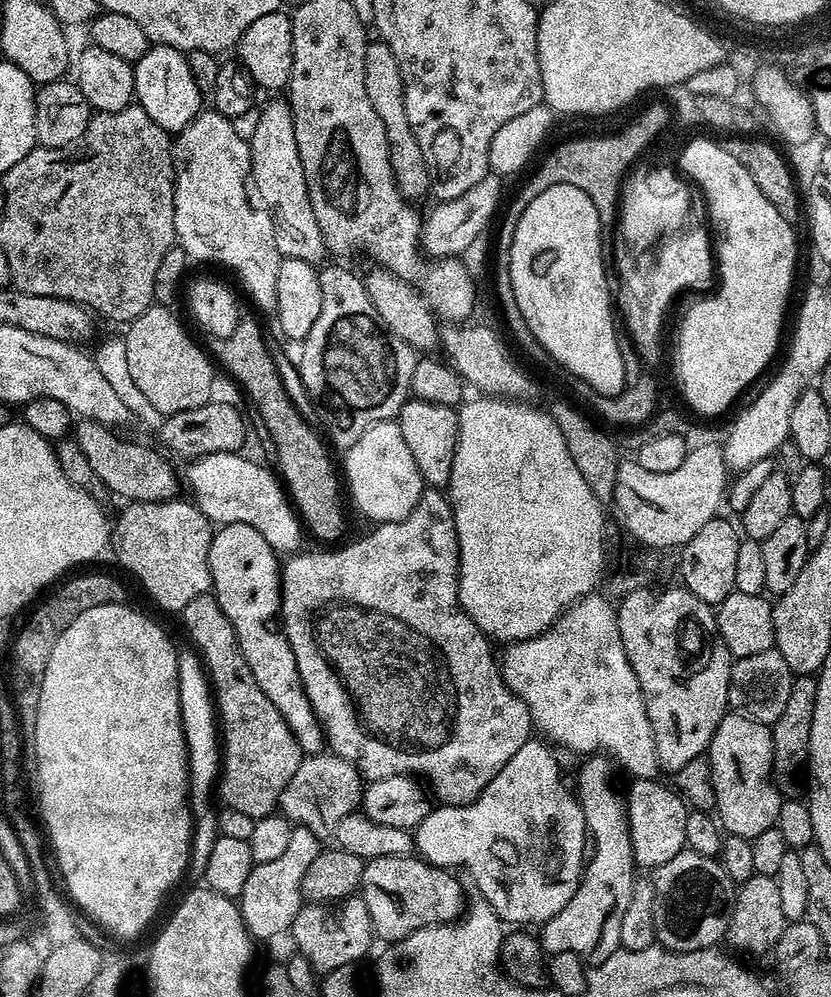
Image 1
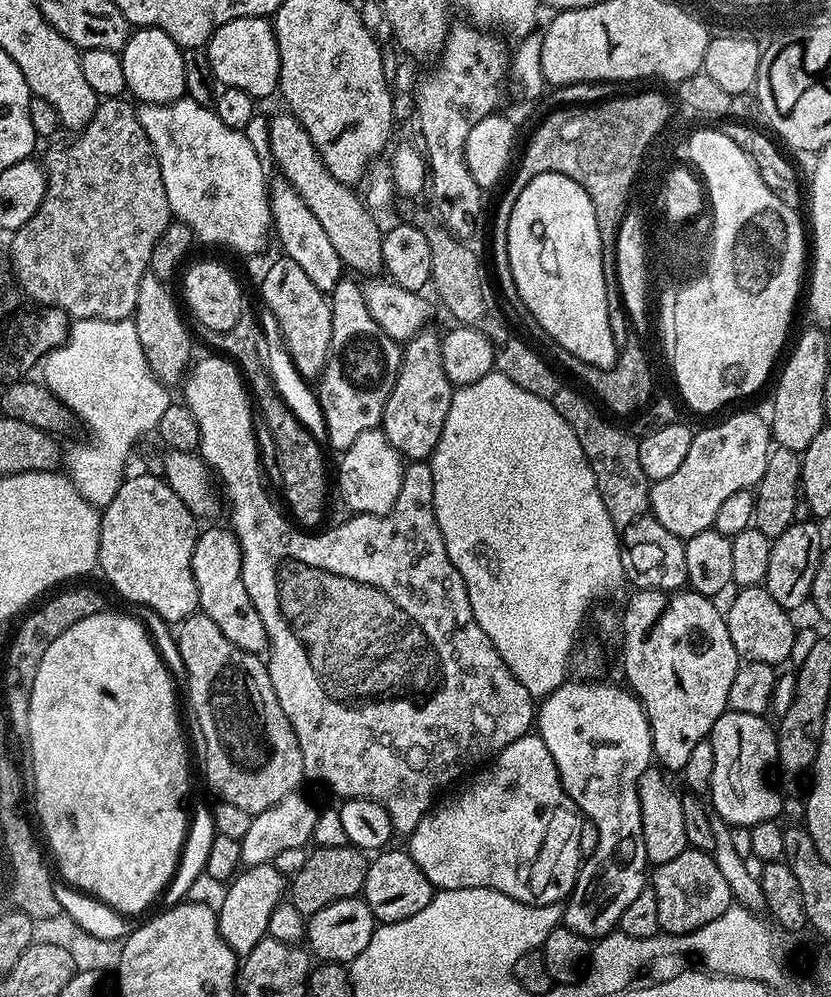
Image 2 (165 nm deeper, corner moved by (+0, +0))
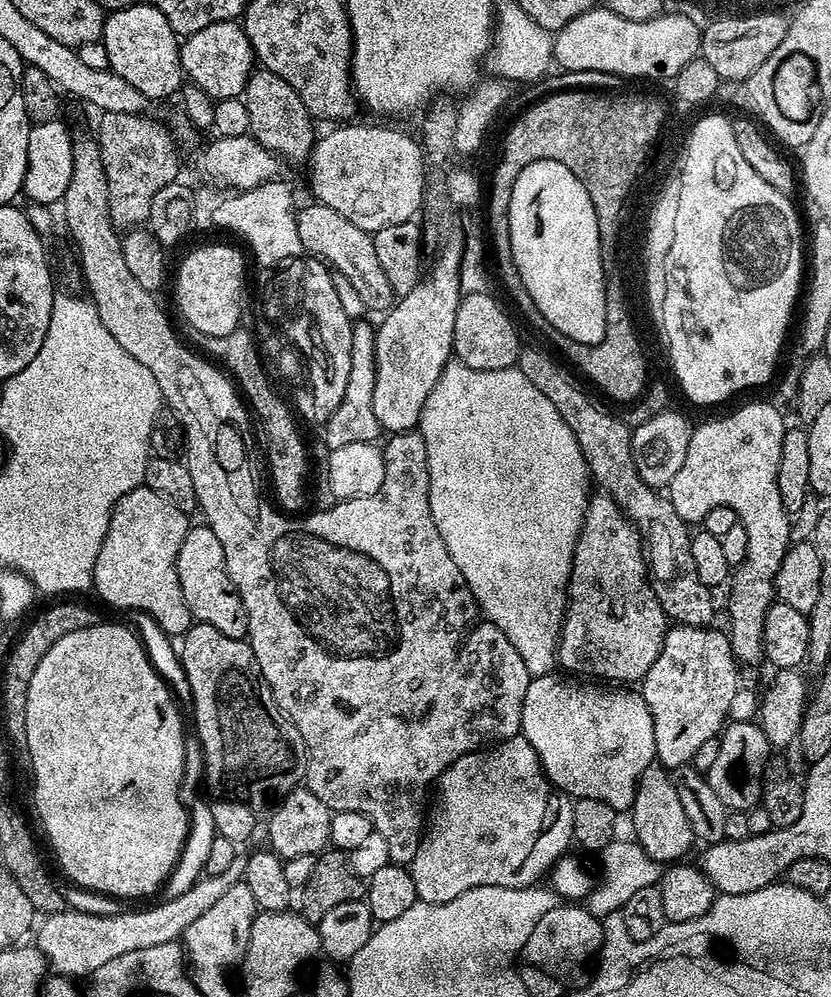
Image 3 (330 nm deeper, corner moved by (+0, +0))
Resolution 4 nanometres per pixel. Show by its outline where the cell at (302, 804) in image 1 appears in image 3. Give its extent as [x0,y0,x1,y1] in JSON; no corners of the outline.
[35,858,244,978]

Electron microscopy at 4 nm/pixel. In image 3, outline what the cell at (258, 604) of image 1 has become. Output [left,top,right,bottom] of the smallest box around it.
[178,526,248,639]

